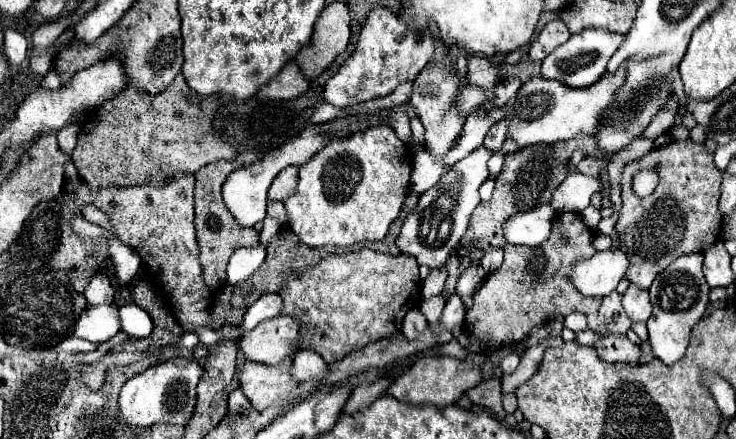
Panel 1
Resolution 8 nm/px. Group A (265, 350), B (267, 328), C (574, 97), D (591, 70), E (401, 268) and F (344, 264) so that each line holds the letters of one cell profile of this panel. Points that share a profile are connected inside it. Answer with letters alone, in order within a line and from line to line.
A B
C
D
E F

